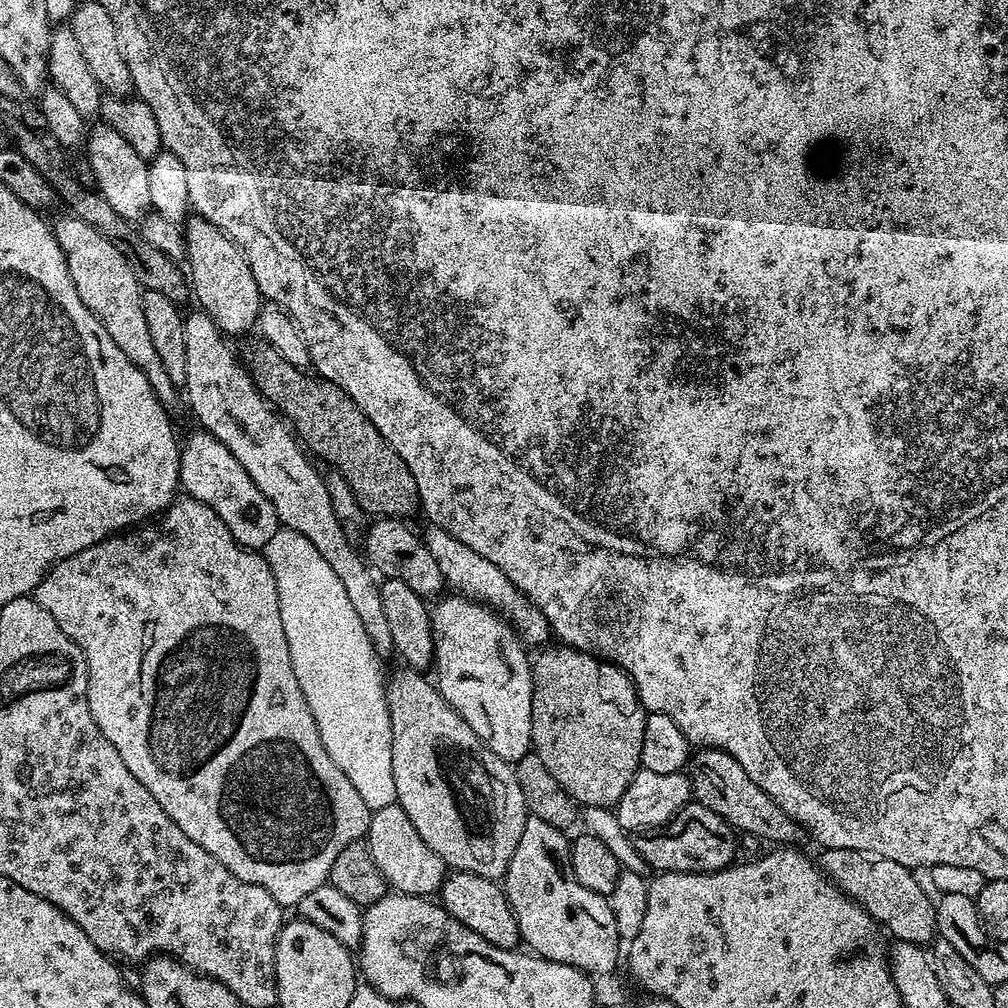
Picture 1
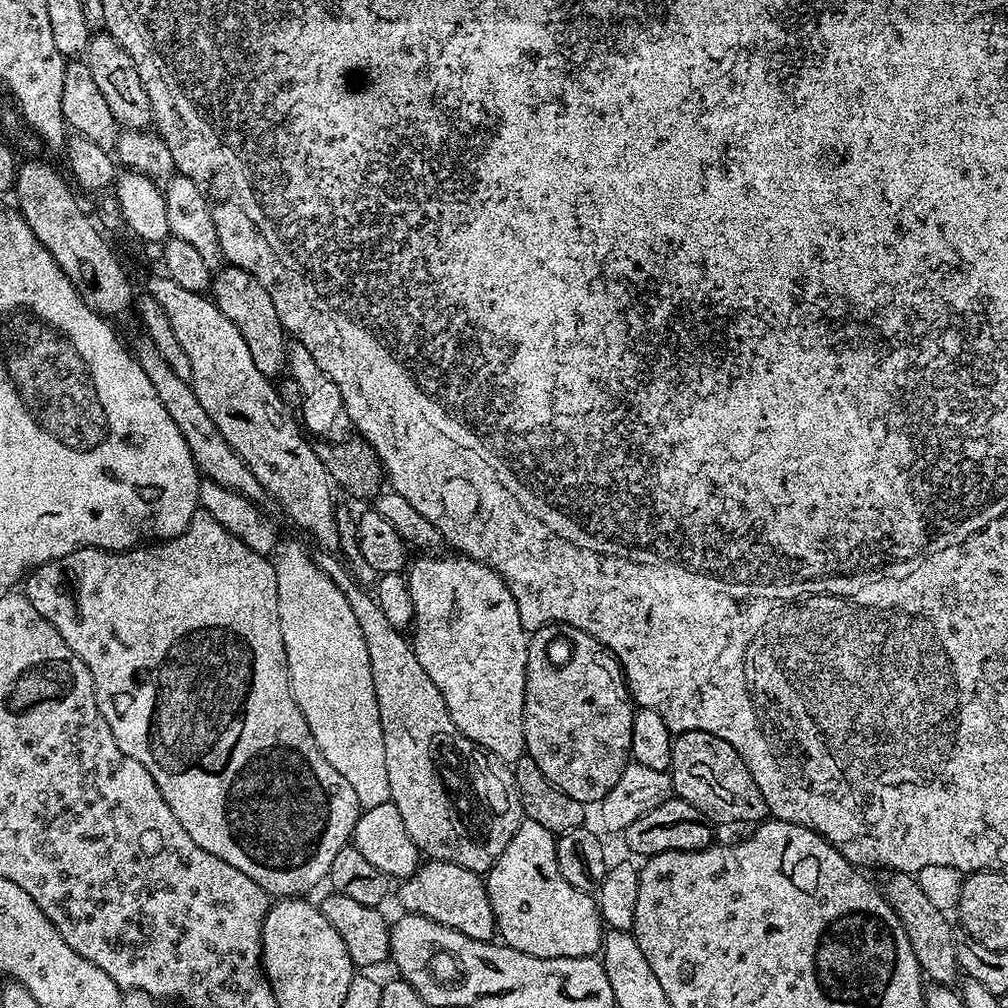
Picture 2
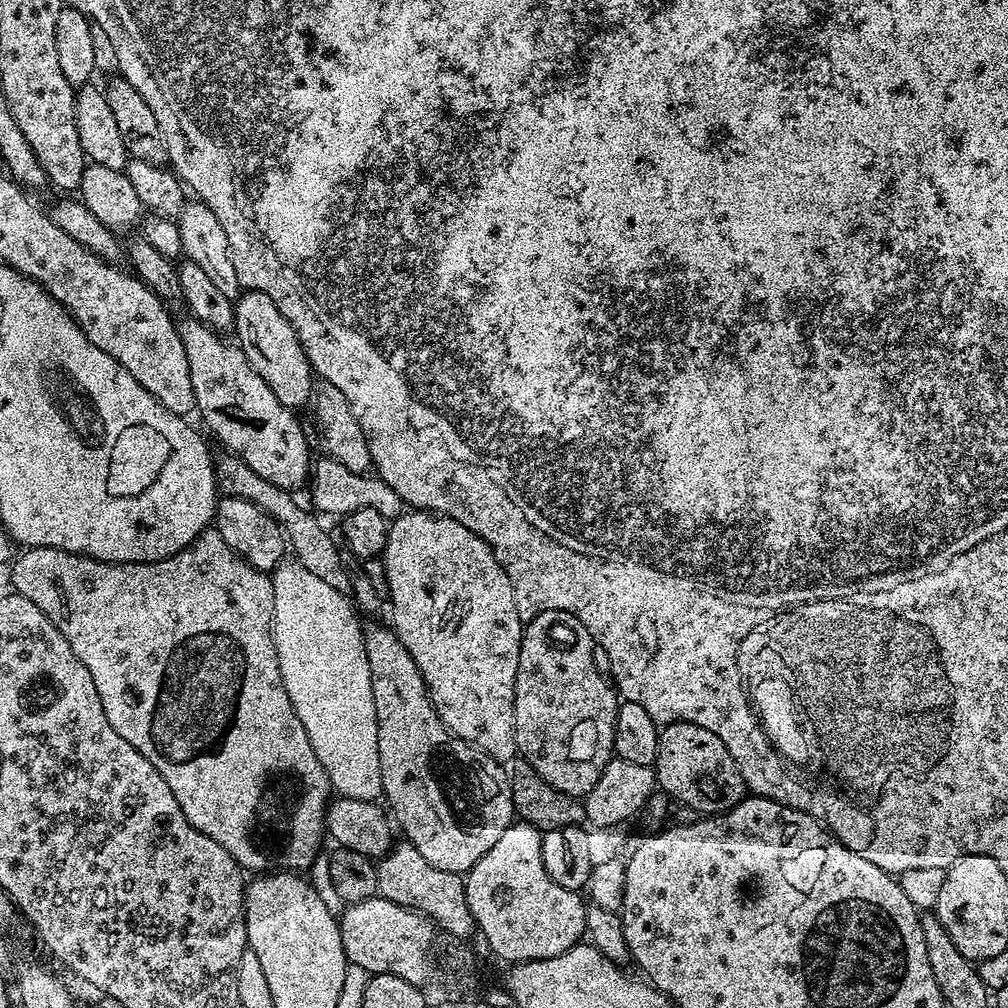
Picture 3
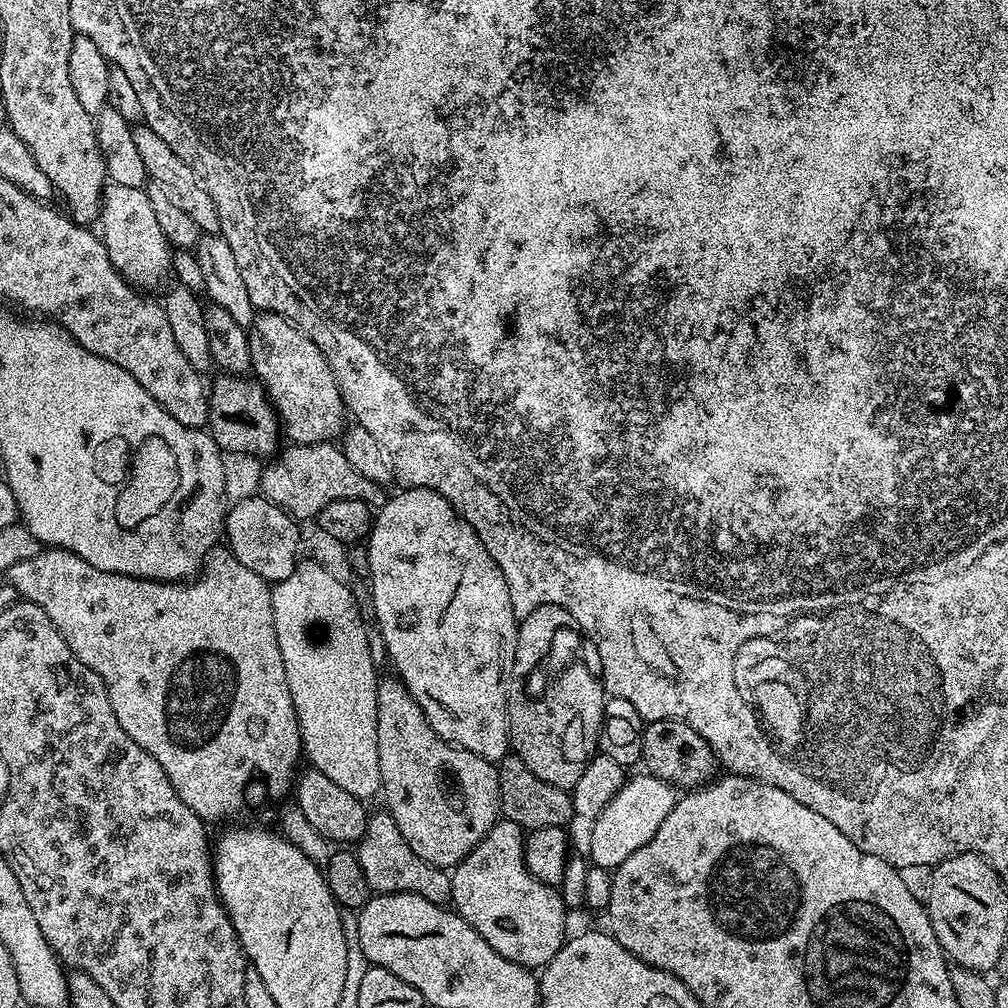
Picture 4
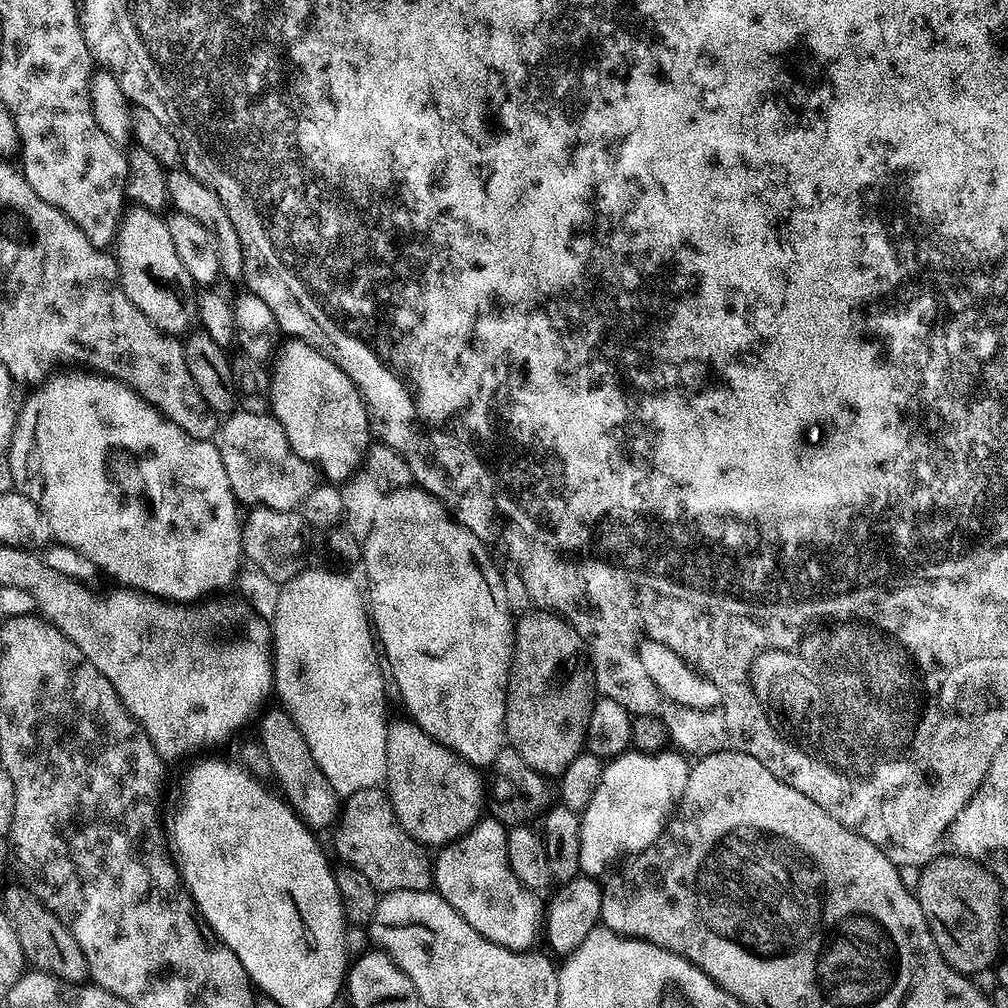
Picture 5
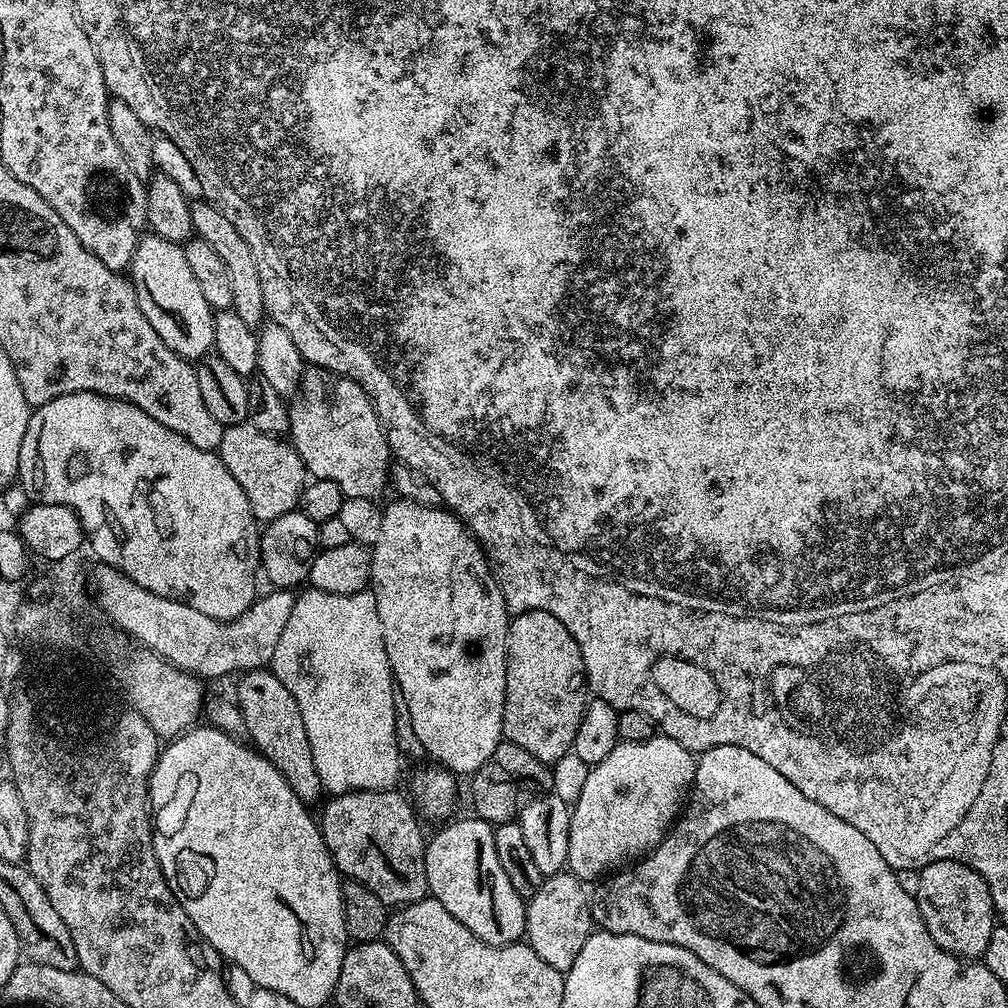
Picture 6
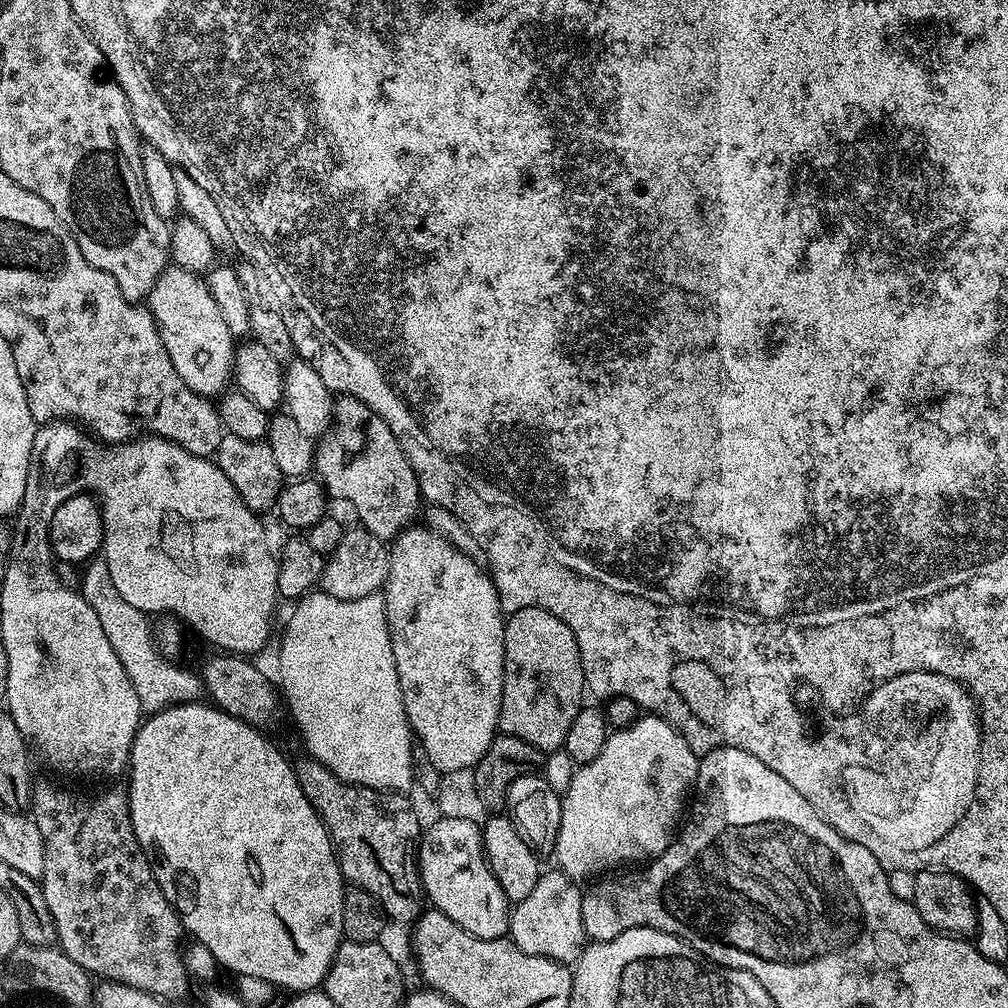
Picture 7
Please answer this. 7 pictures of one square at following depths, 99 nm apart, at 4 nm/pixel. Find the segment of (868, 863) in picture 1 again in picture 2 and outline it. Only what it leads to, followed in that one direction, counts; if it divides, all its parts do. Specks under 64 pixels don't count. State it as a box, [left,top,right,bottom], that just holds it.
[886,871,961,984]

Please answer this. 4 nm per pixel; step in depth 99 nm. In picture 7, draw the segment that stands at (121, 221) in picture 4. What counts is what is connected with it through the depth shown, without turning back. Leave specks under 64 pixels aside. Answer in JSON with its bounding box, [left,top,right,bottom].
[146,267,234,398]

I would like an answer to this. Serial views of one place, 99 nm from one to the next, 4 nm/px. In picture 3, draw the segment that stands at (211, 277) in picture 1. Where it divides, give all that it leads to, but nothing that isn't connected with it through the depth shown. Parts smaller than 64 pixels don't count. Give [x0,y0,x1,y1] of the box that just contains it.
[234,290,314,410]

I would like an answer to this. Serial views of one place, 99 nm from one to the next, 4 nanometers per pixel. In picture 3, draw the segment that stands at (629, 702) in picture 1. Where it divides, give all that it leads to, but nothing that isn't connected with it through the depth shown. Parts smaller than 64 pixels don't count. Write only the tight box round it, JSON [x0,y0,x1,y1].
[514,610,618,798]

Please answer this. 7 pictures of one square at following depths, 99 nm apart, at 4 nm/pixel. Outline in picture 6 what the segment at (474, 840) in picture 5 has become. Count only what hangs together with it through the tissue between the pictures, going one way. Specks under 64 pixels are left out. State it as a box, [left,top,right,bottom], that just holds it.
[424,819,526,946]

